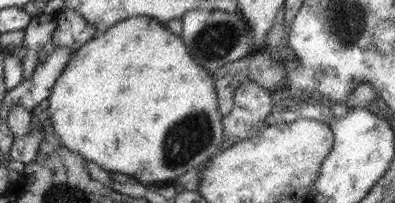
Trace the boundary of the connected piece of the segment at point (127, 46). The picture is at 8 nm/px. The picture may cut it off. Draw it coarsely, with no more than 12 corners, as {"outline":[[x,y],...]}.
{"outline":[[133,16],[52,86],[62,146],[144,187],[223,151],[212,74]]}

